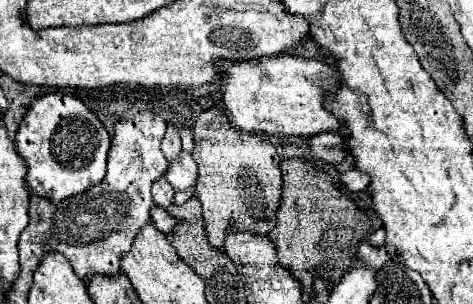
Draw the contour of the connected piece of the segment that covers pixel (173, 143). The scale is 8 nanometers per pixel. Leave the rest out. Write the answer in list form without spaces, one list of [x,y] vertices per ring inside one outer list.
[[[168,125],[168,131],[166,131],[164,139],[162,139],[162,153],[164,153],[164,157],[168,161],[174,161],[174,159],[180,157],[180,151],[182,151],[180,149],[180,135],[178,135],[176,127]]]

